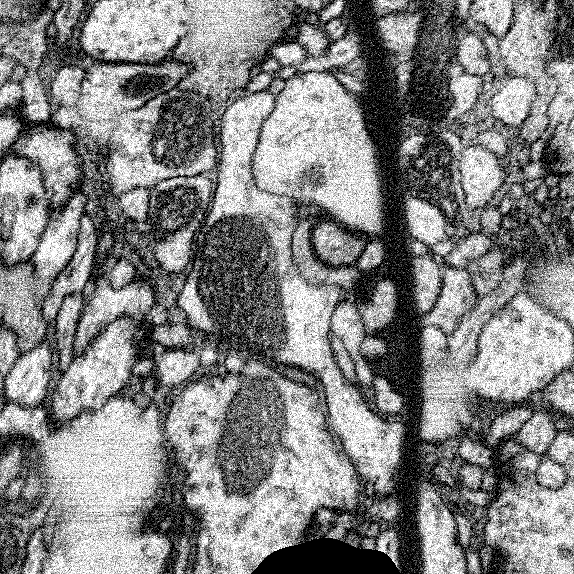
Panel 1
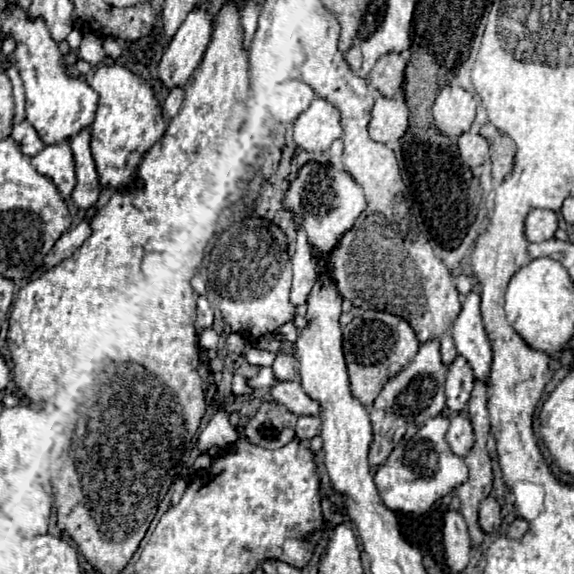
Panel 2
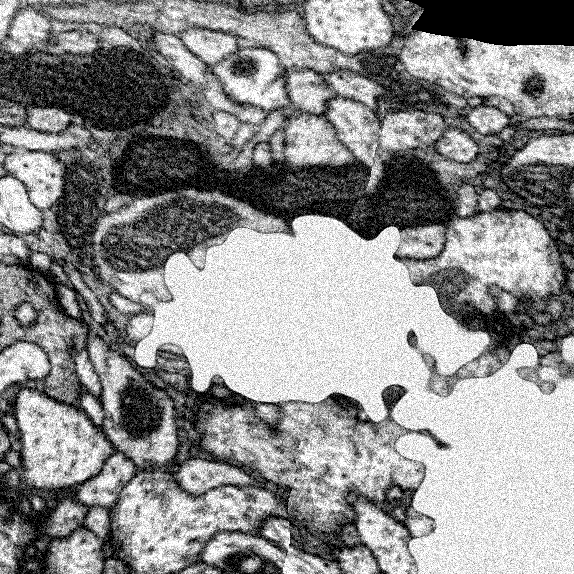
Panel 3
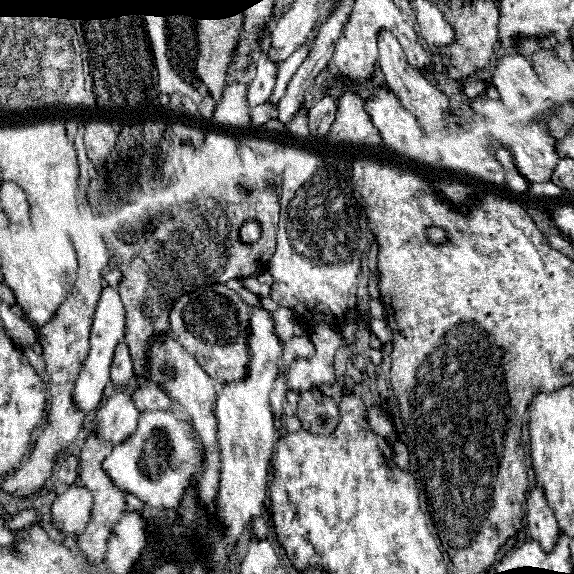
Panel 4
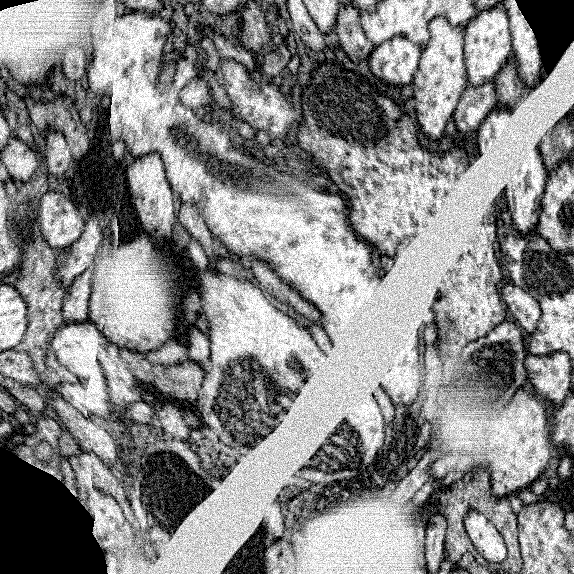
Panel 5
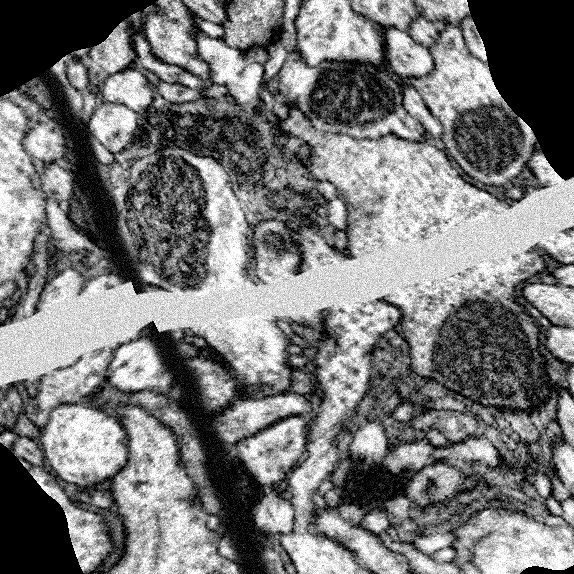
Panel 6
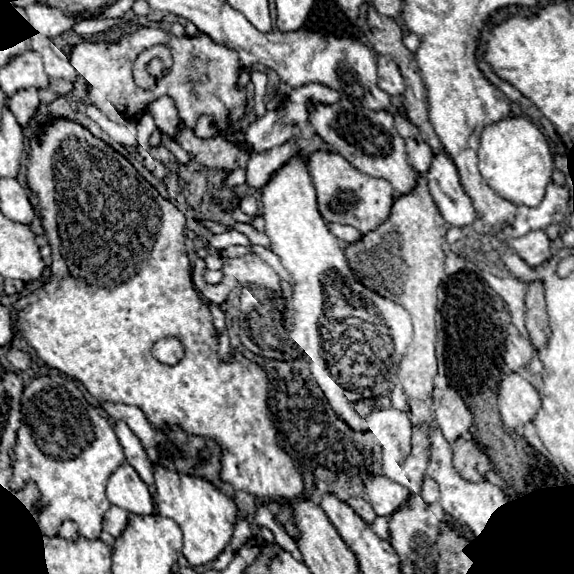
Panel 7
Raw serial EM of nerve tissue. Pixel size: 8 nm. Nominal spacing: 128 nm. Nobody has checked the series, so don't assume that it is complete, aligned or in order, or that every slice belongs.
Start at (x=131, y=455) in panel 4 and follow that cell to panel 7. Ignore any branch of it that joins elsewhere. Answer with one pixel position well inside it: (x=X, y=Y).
(x=347, y=65)

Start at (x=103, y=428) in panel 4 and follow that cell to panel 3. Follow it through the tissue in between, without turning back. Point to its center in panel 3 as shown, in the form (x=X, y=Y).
(x=404, y=130)

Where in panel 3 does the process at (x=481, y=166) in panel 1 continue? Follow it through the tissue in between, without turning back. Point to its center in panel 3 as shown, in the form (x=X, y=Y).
(x=209, y=46)

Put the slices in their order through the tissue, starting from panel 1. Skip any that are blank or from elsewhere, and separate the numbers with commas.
1, 3, 5, 6, 7, 2, 4

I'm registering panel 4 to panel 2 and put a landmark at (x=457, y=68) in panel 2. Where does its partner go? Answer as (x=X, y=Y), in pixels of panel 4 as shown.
(x=106, y=94)

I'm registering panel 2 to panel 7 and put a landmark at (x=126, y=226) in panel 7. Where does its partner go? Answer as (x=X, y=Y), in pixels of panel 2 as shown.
(x=147, y=425)

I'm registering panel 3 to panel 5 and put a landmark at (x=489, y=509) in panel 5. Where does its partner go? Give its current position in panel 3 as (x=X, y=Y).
(x=32, y=396)

